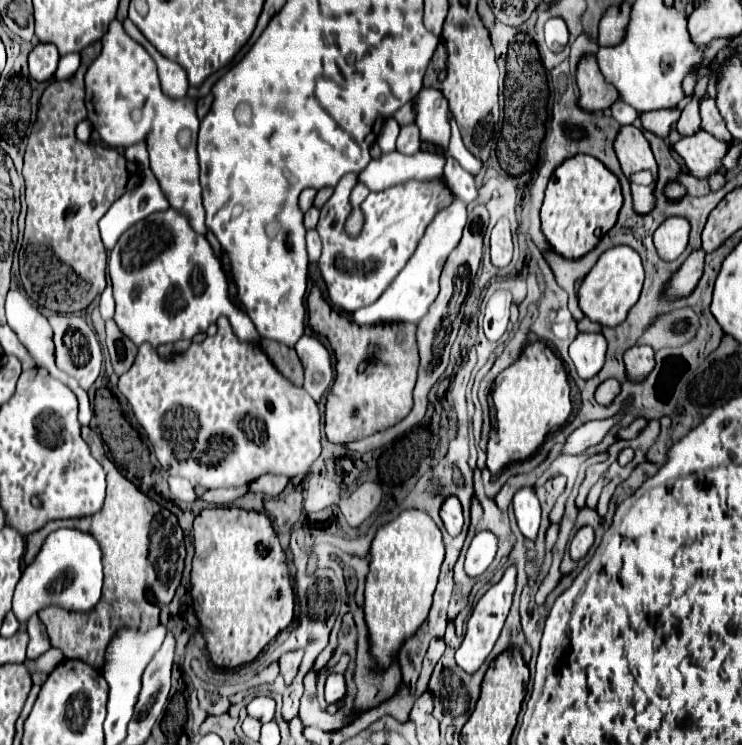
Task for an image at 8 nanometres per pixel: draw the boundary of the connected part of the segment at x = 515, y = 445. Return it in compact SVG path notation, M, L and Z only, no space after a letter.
M542 340L526 346L520 358L498 376L492 390L492 402L496 410L496 442L488 444L486 466L492 474L498 474L508 464L532 456L548 432L560 428L570 418L570 384L562 360Z

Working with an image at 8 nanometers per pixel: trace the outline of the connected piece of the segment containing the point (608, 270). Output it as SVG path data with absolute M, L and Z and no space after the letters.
M614 246L598 258L596 266L584 278L578 290L580 308L590 320L602 326L618 326L626 320L630 308L638 302L642 284L644 284L644 268L640 256L630 246Z

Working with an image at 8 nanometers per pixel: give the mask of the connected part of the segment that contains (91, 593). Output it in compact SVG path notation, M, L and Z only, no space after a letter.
M62 528L52 532L42 544L40 552L22 572L22 578L14 592L12 612L16 614L20 624L32 614L38 614L46 606L60 606L64 610L88 612L100 600L102 590L102 550L94 536L88 532Z

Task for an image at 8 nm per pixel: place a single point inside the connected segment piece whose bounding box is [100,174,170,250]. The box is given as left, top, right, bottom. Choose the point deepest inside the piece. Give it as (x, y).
(135, 205)

